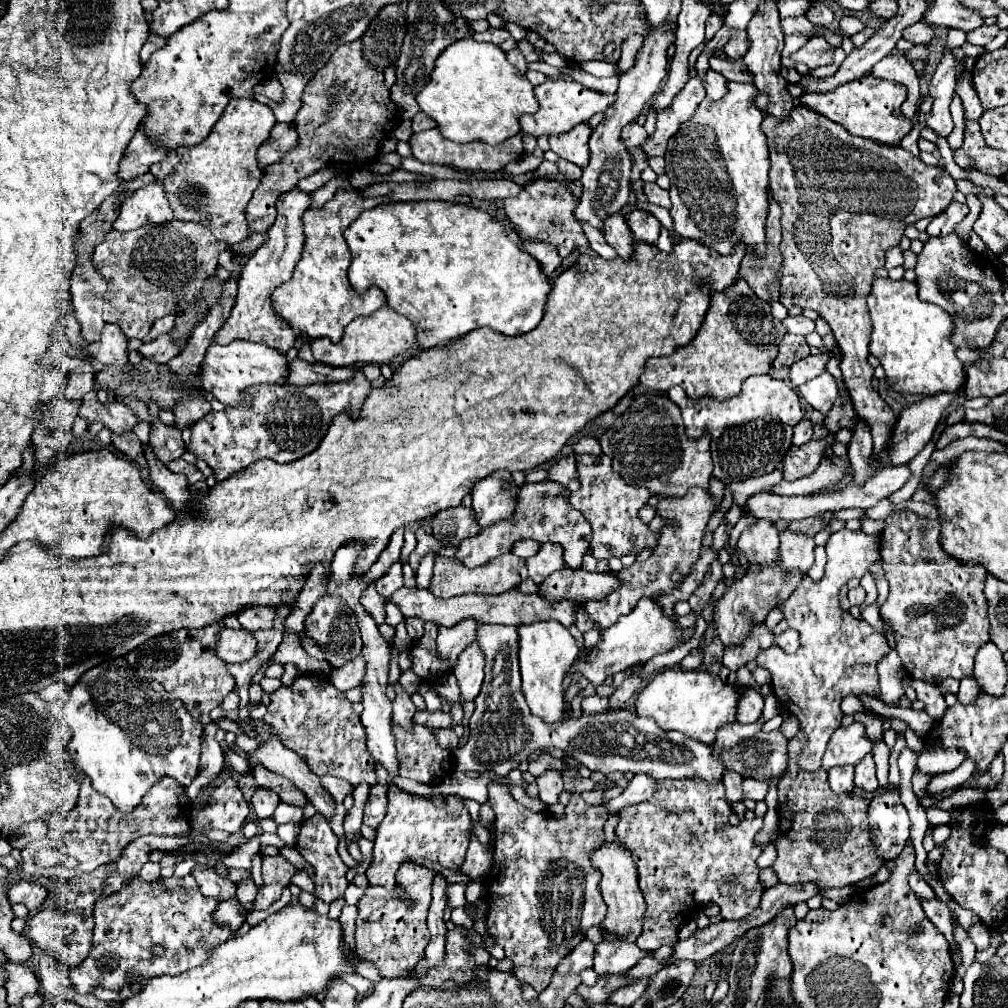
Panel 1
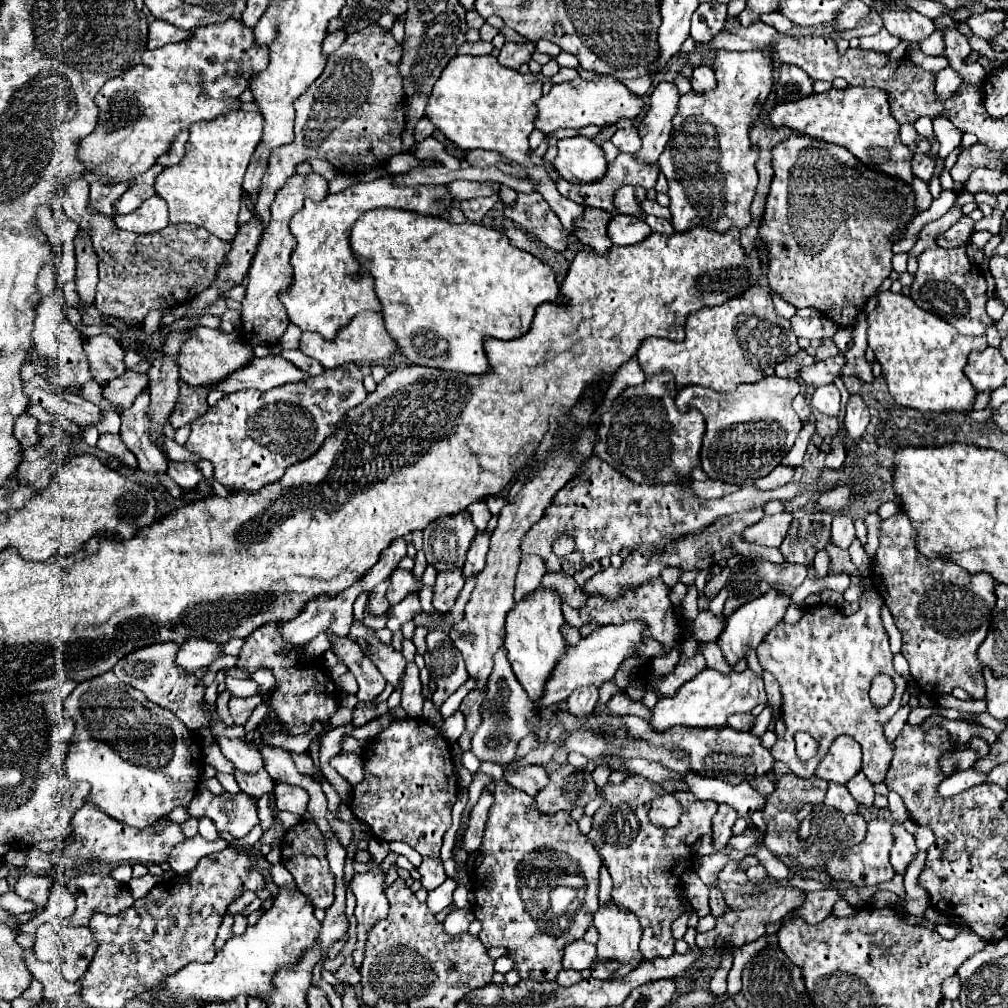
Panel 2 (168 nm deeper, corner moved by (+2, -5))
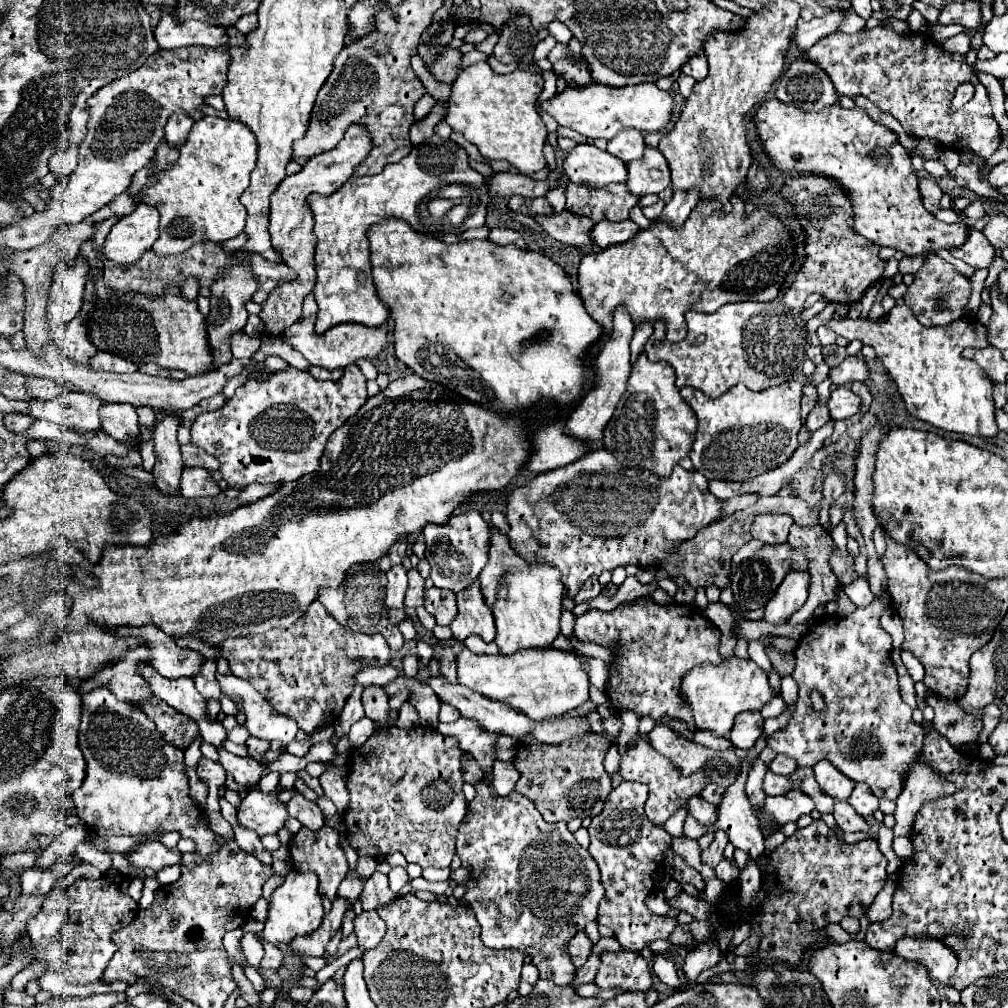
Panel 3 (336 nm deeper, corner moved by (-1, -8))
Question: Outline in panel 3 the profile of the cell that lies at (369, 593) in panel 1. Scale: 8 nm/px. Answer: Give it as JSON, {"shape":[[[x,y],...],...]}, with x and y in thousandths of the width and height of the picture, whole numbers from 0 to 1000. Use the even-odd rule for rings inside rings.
{"shape":[[[391,561],[383,568],[383,602],[399,602],[401,588],[403,588],[403,564],[399,561]]]}

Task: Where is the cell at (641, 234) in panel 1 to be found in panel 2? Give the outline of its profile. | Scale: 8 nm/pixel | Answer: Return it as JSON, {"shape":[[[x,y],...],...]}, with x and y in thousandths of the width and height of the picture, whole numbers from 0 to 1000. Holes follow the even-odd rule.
{"shape":[[[610,212],[604,220],[602,232],[608,238],[608,242],[622,244],[622,242],[632,242],[632,240],[640,238],[646,232],[646,228],[638,216]]]}

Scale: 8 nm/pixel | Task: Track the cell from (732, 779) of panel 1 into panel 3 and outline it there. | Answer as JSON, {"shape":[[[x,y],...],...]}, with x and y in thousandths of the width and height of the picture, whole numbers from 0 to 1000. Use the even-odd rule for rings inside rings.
{"shape":[[[712,822],[710,832],[706,834],[706,838],[695,846],[696,856],[702,858],[702,860],[710,860],[717,853],[720,836],[722,836],[722,828],[716,822]]]}

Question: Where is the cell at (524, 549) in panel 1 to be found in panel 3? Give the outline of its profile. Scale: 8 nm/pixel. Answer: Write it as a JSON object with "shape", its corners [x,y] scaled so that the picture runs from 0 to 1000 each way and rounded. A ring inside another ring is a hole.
{"shape":[[[591,445],[562,463],[536,469],[522,481],[510,485],[502,499],[502,515],[506,521],[504,535],[516,553],[524,557],[542,557],[558,566],[562,590],[569,592],[583,572],[595,572],[597,566],[611,563],[655,563],[663,557],[667,543],[675,537],[690,533],[698,521],[714,513],[716,497],[702,487],[696,469],[681,467],[675,461],[665,473],[651,473],[643,465],[625,465],[615,461],[601,445]]]}

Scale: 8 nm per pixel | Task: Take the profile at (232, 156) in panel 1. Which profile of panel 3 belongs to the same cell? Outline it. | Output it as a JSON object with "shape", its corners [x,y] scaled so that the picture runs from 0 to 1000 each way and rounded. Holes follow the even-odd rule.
{"shape":[[[200,116],[192,122],[187,140],[179,146],[179,156],[169,162],[163,170],[153,174],[153,184],[147,184],[139,189],[139,197],[145,203],[151,203],[159,211],[159,233],[155,241],[151,243],[151,249],[159,255],[173,253],[173,241],[179,249],[185,249],[187,245],[200,239],[220,241],[224,237],[230,237],[240,231],[244,209],[238,201],[238,191],[246,186],[248,170],[254,164],[254,136],[252,132],[232,118],[218,118],[218,116]]]}

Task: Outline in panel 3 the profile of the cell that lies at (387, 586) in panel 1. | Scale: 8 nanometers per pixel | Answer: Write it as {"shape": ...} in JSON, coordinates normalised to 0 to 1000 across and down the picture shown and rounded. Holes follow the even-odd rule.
{"shape":[[[407,564],[405,566],[405,586],[403,586],[401,600],[413,604],[413,602],[421,600],[419,592],[421,592],[421,574],[413,564]]]}

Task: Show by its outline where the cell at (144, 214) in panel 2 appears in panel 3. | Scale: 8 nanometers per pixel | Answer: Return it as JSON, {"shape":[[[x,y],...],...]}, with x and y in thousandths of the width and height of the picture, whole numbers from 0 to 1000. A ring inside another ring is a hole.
{"shape":[[[139,201],[135,209],[119,217],[103,239],[103,257],[119,263],[137,259],[157,237],[157,209]]]}

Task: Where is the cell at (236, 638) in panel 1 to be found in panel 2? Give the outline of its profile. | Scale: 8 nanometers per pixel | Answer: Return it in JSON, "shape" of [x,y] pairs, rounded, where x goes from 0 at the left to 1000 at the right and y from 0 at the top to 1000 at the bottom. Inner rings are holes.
{"shape":[[[186,635],[176,649],[176,659],[182,661],[184,665],[195,667],[203,661],[209,661],[219,651],[221,651],[221,641],[215,637]]]}

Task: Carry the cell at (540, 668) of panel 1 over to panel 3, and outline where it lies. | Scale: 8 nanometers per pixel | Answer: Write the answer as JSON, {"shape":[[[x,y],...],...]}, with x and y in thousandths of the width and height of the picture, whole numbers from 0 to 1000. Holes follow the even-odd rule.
{"shape":[[[524,559],[520,564],[504,564],[494,580],[492,598],[488,600],[490,616],[492,616],[492,640],[496,648],[512,648],[516,644],[528,642],[544,642],[556,630],[556,608],[558,608],[558,592],[560,580],[556,576],[556,564],[544,559]]]}

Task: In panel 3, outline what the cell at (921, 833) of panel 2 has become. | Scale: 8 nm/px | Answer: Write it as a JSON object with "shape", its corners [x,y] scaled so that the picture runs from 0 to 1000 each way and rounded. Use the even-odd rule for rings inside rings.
{"shape":[[[902,829],[887,830],[885,841],[889,848],[895,852],[907,848],[907,839]]]}

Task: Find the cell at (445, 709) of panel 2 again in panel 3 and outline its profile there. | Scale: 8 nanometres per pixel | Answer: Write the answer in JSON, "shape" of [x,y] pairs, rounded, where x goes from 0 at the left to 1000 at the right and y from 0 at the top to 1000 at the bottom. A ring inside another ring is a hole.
{"shape":[[[464,644],[454,646],[454,678],[478,688],[488,695],[500,695],[508,703],[524,709],[528,715],[540,715],[548,711],[556,711],[579,695],[583,695],[583,670],[579,666],[577,656],[567,646],[552,646],[552,644],[524,644],[510,650],[468,650]]]}

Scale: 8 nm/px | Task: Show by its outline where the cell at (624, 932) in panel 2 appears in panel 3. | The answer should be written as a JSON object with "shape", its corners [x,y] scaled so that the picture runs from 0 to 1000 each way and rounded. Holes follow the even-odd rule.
{"shape":[[[627,943],[599,945],[595,963],[589,971],[595,981],[643,983],[647,981],[647,965],[643,953]]]}

